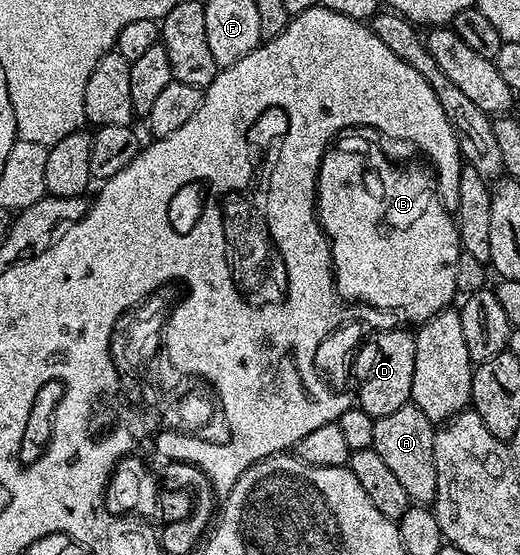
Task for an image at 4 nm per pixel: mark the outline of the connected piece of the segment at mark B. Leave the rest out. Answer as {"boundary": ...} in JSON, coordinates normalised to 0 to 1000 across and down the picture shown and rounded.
{"boundary":[[[658,241],[619,279],[612,308],[608,380],[612,400],[635,436],[642,470],[642,515],[660,542],[690,541],[712,555],[767,562],[796,587],[860,560],[883,532],[877,515],[885,456],[873,391],[846,364],[829,312],[812,303],[763,303],[723,261],[696,241]]]}

